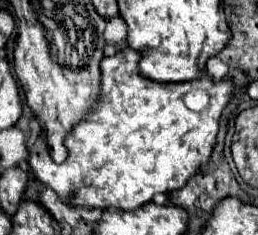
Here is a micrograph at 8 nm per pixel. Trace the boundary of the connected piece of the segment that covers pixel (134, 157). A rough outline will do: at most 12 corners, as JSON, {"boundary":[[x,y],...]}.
{"boundary":[[140,53],[54,163],[30,173],[72,207],[134,211],[208,163],[228,79],[156,83]]}

